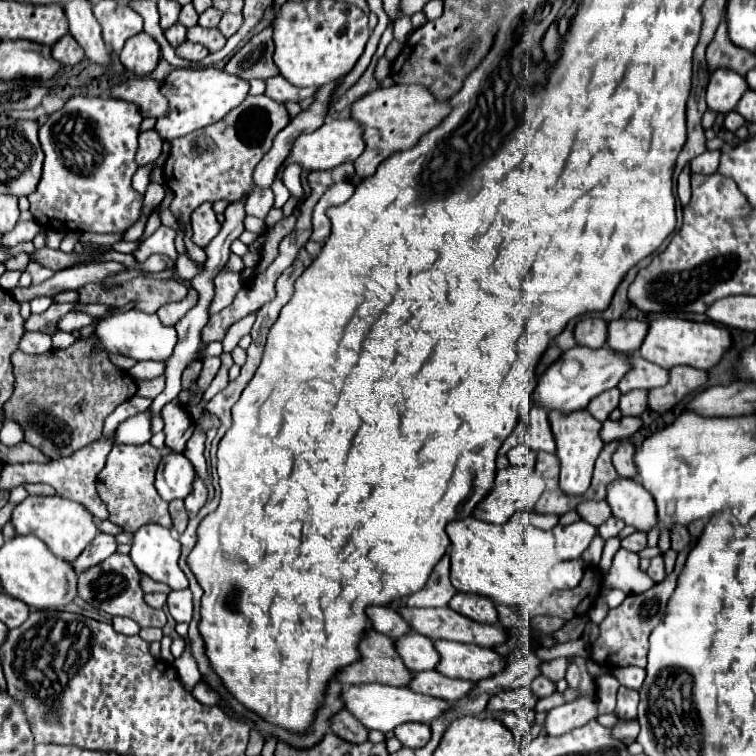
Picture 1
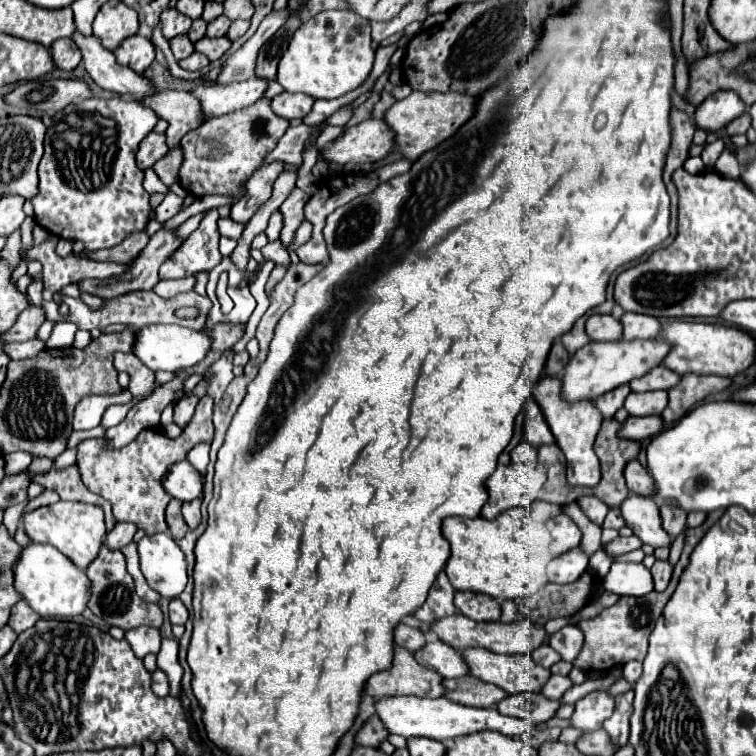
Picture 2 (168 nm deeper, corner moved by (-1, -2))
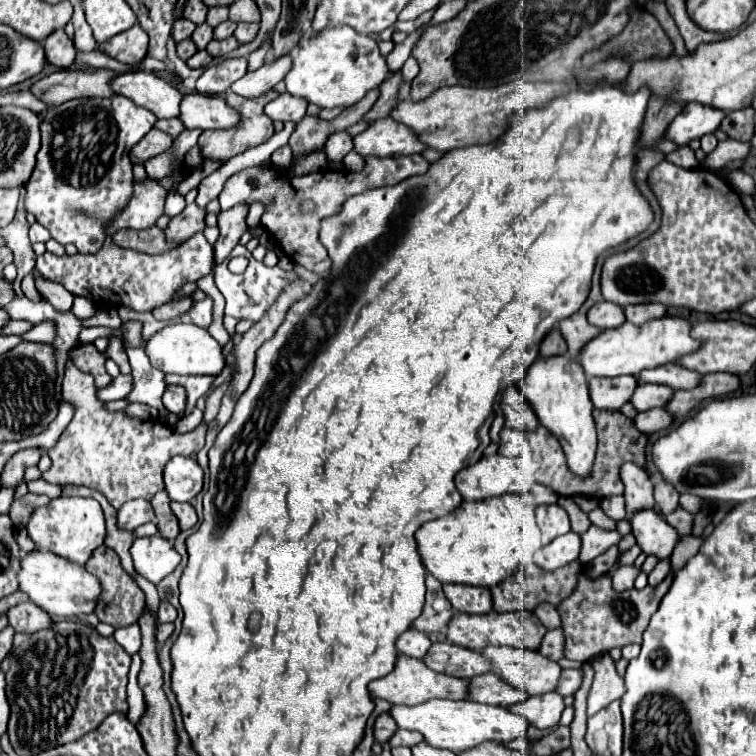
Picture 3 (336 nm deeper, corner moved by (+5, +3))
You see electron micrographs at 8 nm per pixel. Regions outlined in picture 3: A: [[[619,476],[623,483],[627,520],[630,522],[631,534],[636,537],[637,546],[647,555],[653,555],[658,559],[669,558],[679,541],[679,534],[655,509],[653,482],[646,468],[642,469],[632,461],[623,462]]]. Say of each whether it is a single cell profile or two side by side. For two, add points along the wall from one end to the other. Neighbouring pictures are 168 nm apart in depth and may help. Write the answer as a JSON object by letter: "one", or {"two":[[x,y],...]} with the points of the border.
{"A":{"two":[[654,509],[645,507],[635,510],[628,516]]}}

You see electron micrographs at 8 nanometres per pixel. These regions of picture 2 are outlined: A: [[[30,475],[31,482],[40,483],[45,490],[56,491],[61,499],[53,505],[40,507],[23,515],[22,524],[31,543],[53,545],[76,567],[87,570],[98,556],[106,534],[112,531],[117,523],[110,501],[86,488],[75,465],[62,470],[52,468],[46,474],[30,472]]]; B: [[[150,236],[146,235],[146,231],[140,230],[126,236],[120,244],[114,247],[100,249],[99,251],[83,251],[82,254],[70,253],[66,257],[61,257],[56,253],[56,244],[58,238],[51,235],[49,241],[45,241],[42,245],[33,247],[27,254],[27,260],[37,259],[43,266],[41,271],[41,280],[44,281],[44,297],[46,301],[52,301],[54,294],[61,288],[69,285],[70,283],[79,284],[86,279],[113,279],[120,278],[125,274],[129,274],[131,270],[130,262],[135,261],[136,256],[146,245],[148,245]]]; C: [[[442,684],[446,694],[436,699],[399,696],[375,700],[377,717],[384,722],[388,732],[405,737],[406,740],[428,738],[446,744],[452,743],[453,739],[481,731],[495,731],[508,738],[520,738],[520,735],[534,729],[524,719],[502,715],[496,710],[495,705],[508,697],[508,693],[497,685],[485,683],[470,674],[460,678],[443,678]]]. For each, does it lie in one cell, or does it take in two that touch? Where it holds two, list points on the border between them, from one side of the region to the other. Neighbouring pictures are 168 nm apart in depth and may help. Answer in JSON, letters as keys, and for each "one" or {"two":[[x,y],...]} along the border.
{"A":{"two":[[61,500],[76,500],[98,505],[104,513],[104,524],[107,532]]},"B":{"two":[[82,253],[95,260],[111,260],[113,262],[129,264]]},"C":{"two":[[445,695],[450,700],[461,704],[494,708]]}}

